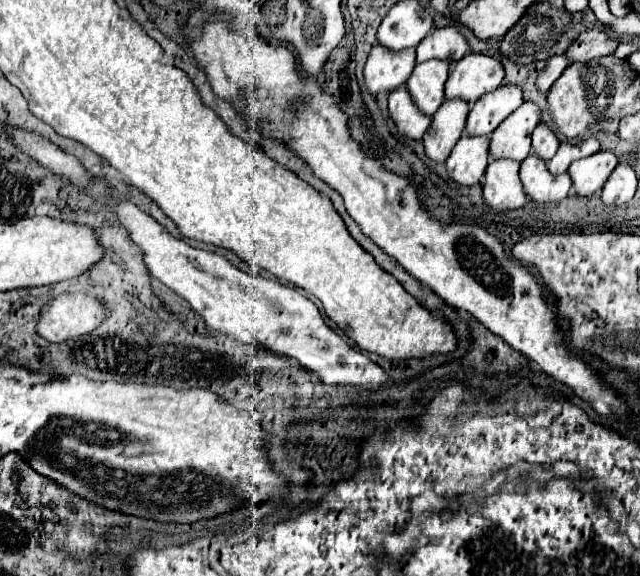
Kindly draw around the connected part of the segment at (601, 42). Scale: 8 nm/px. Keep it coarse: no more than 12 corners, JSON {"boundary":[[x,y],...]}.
{"boundary":[[605,31],[581,33],[565,51],[569,63],[613,53],[619,41]]}

